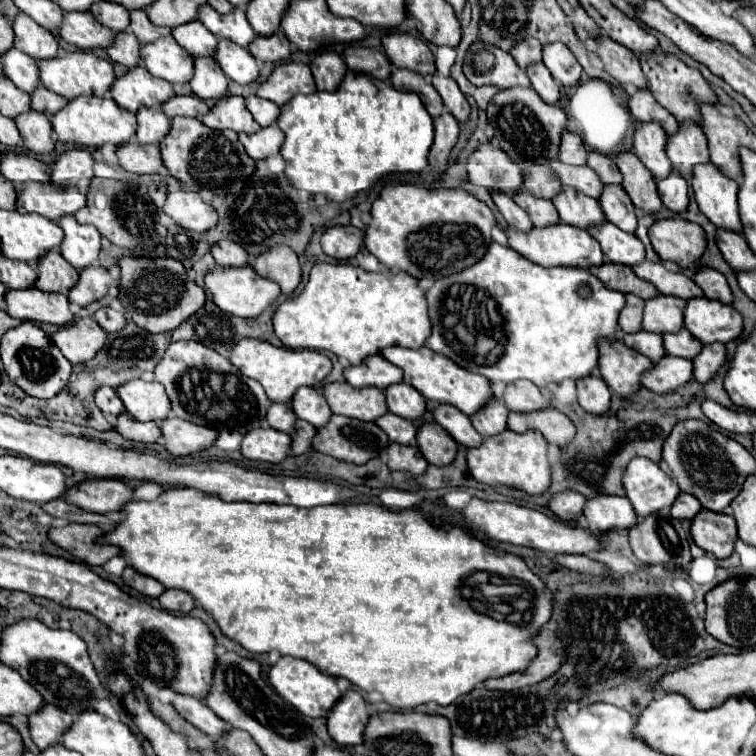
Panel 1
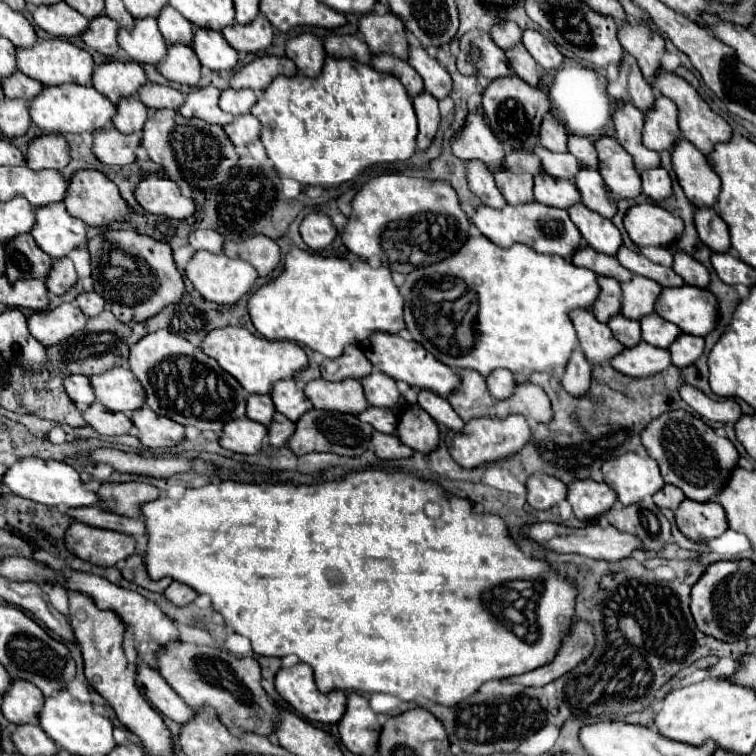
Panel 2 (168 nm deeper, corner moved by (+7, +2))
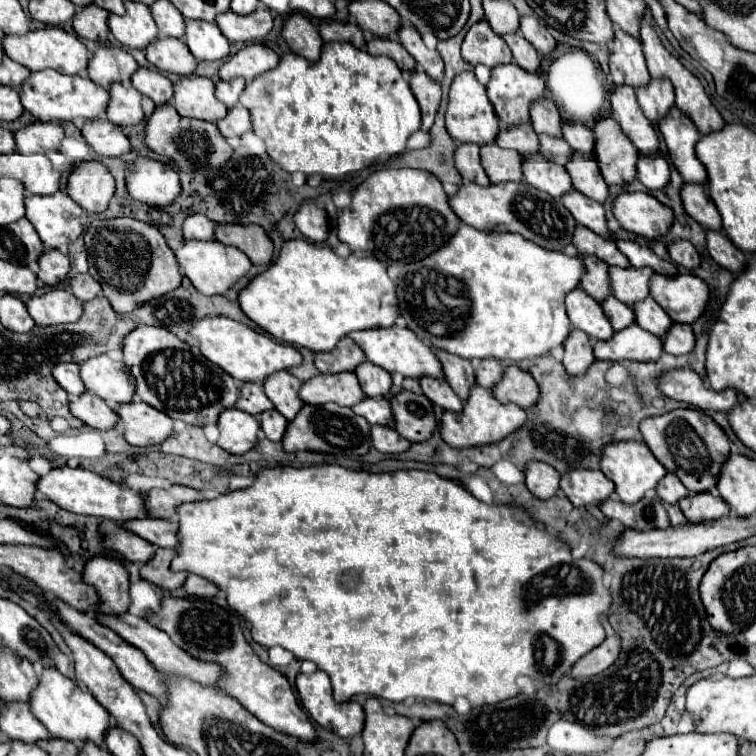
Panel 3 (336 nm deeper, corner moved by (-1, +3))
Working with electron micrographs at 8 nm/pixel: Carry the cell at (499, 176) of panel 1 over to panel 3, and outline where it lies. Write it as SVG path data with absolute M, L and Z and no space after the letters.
M462 71L454 77L448 93L448 109L446 109L446 129L452 135L452 139L460 143L476 143L486 145L494 143L498 135L498 119L494 115L494 107L486 97L486 87L478 83L476 75L472 71Z

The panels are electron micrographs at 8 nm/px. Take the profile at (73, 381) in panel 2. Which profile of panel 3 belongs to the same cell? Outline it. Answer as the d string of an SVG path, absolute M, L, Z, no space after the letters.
M58 363L52 367L52 375L54 375L56 383L68 393L70 399L74 399L82 391L86 391L82 387L82 379L78 377L78 365L76 363Z

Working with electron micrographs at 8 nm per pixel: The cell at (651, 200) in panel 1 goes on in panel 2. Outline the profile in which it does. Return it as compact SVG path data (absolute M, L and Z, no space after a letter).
M602 136L596 142L596 150L600 158L598 172L602 174L608 190L616 198L632 200L642 194L640 172L634 168L632 156L618 144L616 138Z

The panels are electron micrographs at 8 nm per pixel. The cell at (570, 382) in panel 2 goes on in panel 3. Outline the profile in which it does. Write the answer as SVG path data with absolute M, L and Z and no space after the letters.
M572 329L566 343L564 343L564 367L570 375L584 373L594 361L590 337L584 331Z

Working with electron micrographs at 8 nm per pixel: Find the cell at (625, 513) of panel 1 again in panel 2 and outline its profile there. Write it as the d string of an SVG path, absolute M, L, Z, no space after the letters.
M578 480L578 484L568 484L568 502L578 520L590 522L614 508L616 492L606 482Z

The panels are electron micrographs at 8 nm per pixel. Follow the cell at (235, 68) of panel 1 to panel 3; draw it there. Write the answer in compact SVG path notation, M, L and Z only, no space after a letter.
M188 19L186 31L184 31L184 41L196 59L218 61L218 59L226 59L230 55L230 43L224 39L222 31L218 31L216 23Z

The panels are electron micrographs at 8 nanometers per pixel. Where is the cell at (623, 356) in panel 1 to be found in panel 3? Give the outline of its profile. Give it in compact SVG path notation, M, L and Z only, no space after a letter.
M580 287L566 295L566 313L570 317L572 327L582 329L590 339L606 341L614 335L614 329L610 327L598 301L586 295L586 291L582 291Z

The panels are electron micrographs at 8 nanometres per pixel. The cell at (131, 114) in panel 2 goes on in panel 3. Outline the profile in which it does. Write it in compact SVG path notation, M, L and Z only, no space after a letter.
M112 83L108 87L108 93L110 101L106 107L106 115L114 125L138 125L144 121L144 113L140 107L142 95L134 87Z

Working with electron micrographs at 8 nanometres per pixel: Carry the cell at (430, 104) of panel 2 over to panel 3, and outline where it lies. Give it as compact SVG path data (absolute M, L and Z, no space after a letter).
M414 69L412 73L408 73L408 83L422 109L422 129L428 131L440 105L440 83L430 79L422 69Z

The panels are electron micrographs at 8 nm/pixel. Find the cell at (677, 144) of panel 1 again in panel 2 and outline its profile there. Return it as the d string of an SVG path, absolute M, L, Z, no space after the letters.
M658 94L656 96L656 106L650 110L646 116L644 124L644 146L654 150L654 152L664 152L664 150L674 150L674 146L680 140L680 126L678 126L678 108L676 104Z

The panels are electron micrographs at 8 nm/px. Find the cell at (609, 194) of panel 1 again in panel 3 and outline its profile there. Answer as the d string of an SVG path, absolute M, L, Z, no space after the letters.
M572 151L570 159L566 163L566 171L568 171L576 191L580 191L582 195L586 195L598 203L604 203L608 199L608 185L602 179L602 173L598 171L594 157Z

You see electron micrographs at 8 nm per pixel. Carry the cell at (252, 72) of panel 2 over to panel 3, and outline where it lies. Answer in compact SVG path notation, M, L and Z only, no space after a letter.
M250 43L236 55L226 59L226 63L220 67L220 79L232 79L232 77L254 79L254 75L260 75L276 67L276 63L278 55L272 49L260 43Z

